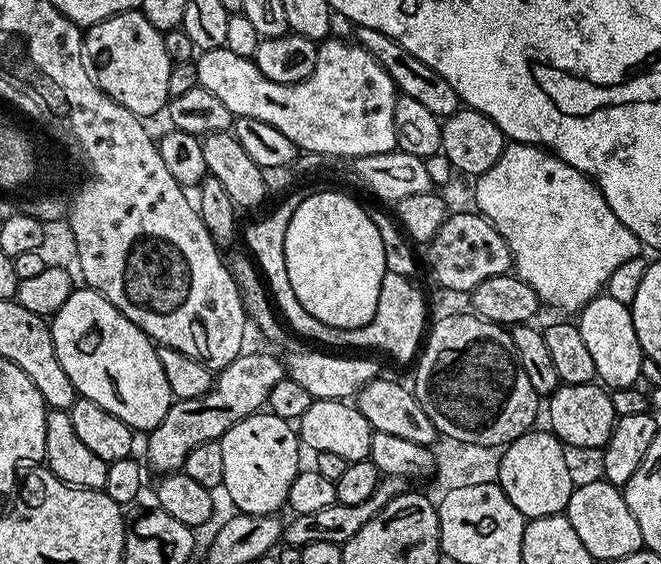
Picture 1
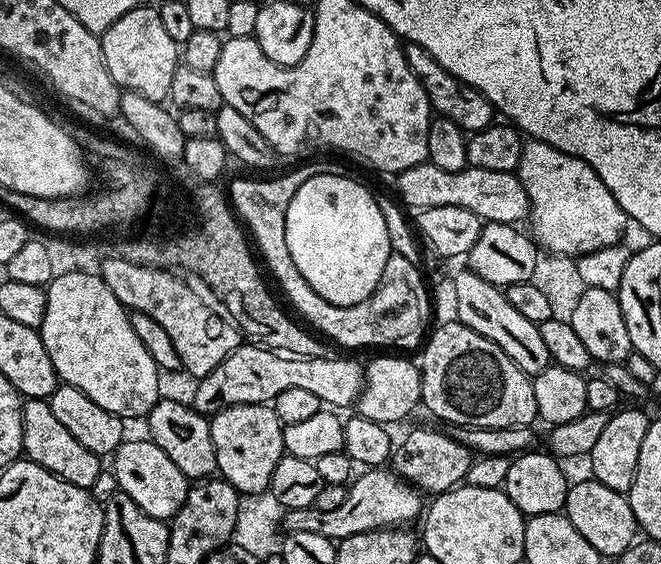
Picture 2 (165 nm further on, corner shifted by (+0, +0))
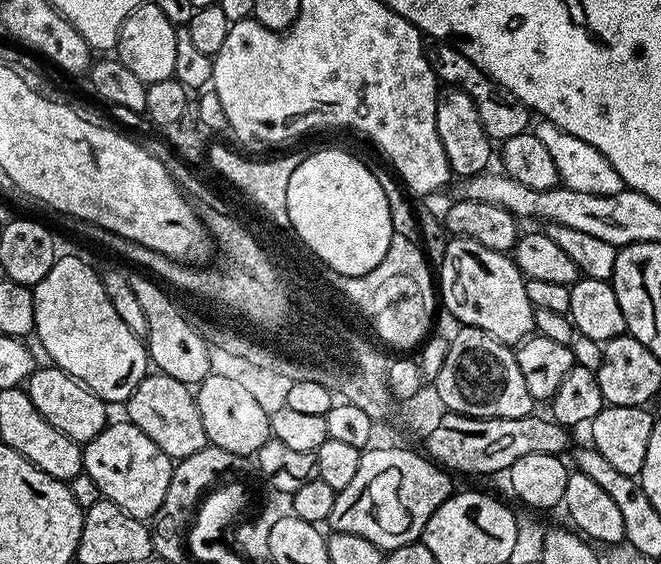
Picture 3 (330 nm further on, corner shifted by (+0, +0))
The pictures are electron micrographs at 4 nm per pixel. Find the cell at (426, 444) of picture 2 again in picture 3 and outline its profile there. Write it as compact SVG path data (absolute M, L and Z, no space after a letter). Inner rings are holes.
M448 412L438 426L428 433L426 452L437 465L452 472L469 472L472 476L492 476L495 472L504 474L510 466L514 466L514 462L518 462L518 458L526 458L526 454L537 452L560 456L564 451L569 451L569 429L544 416L533 414L522 418L482 418Z

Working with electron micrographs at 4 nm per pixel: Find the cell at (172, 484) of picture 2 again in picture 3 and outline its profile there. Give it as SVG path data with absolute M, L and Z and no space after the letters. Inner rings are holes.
M127 422L109 423L89 444L83 445L83 475L89 476L100 491L101 497L114 502L126 514L148 522L162 506L166 498L166 486L170 486L173 459L166 455L138 426Z

